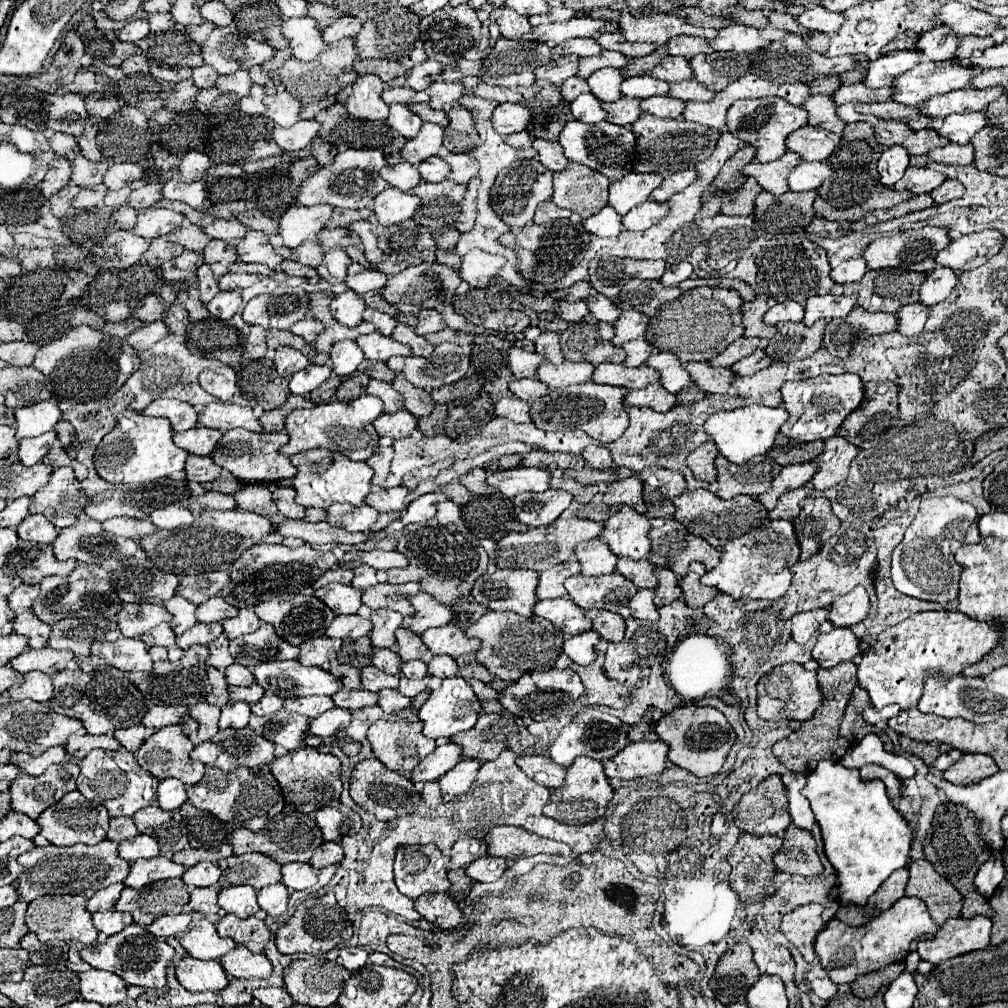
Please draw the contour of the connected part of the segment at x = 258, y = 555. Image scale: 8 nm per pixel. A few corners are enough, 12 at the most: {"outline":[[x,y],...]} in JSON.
{"outline":[[256,544],[220,596],[250,608],[298,594],[338,562],[310,544]]}

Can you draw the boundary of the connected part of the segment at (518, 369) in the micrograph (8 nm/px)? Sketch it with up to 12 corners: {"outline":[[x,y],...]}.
{"outline":[[512,346],[508,366],[514,378],[532,378],[542,354]]}

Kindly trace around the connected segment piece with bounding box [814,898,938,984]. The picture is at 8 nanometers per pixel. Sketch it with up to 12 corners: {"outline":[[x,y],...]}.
{"outline":[[900,898],[862,928],[832,920],[814,950],[834,984],[902,962],[934,936],[926,906]]}

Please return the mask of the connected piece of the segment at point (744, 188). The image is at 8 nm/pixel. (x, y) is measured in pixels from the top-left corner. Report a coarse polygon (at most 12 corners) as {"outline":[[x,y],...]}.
{"outline":[[746,180],[724,198],[726,216],[752,216],[754,198],[762,188]]}

